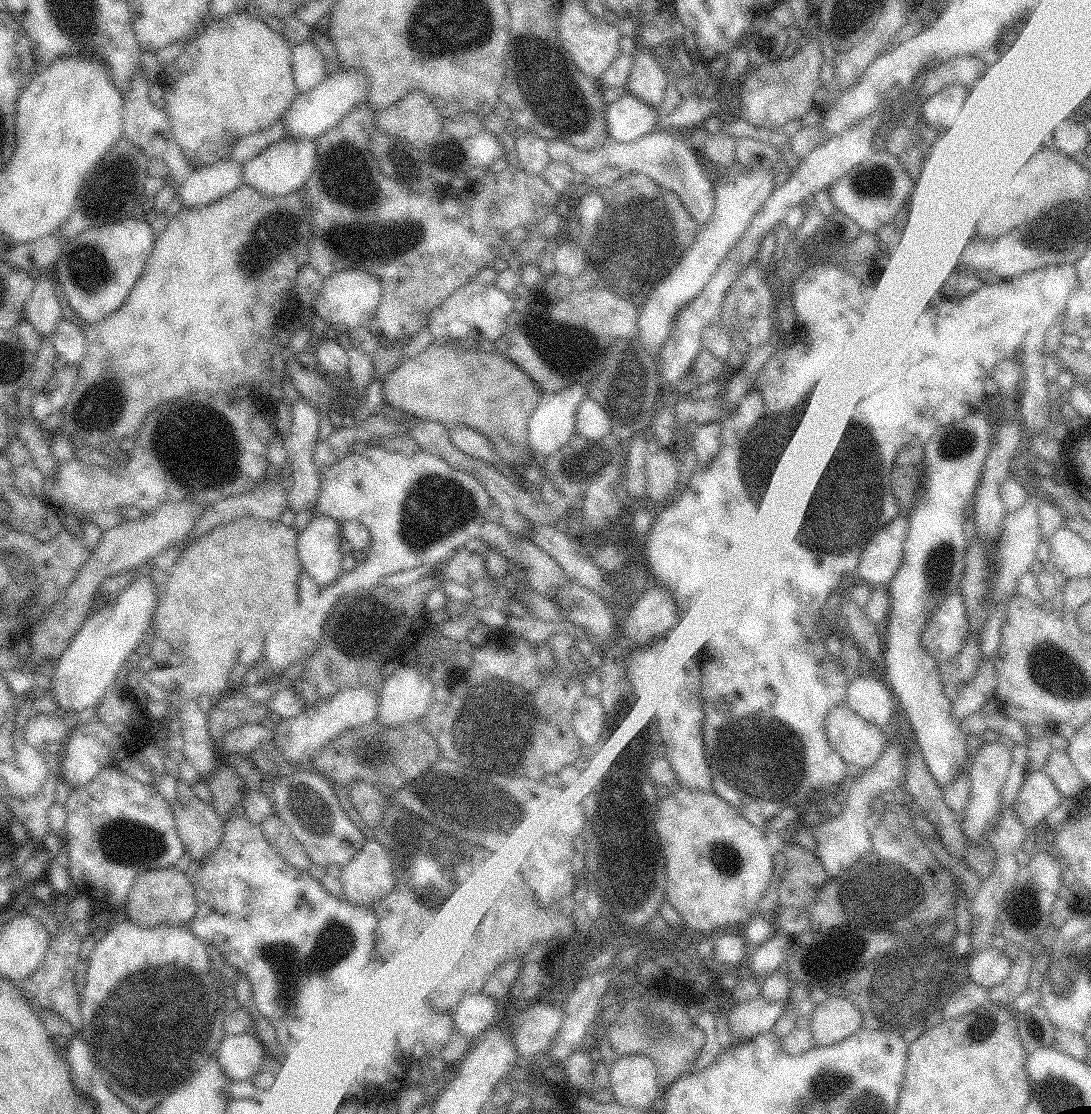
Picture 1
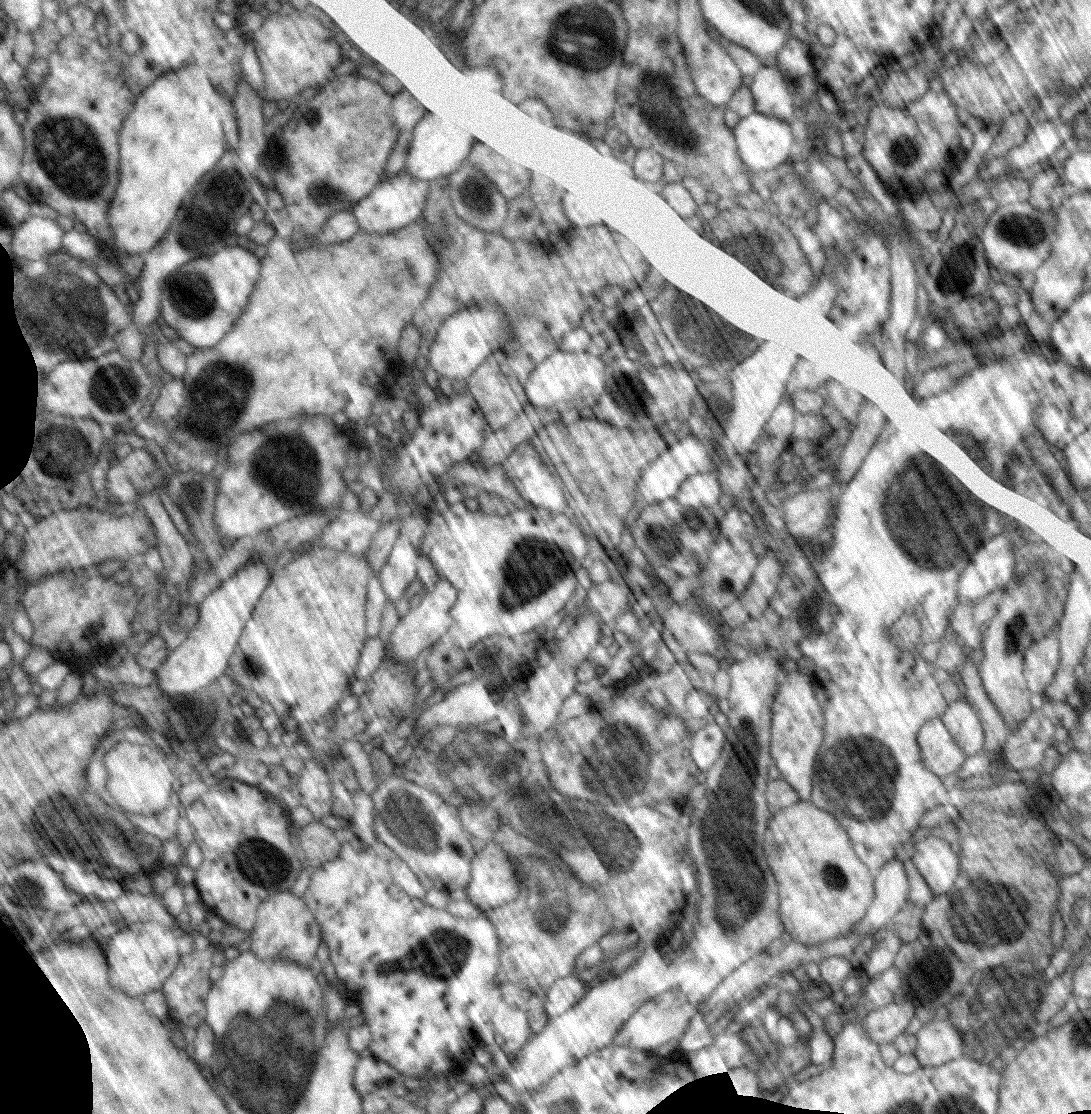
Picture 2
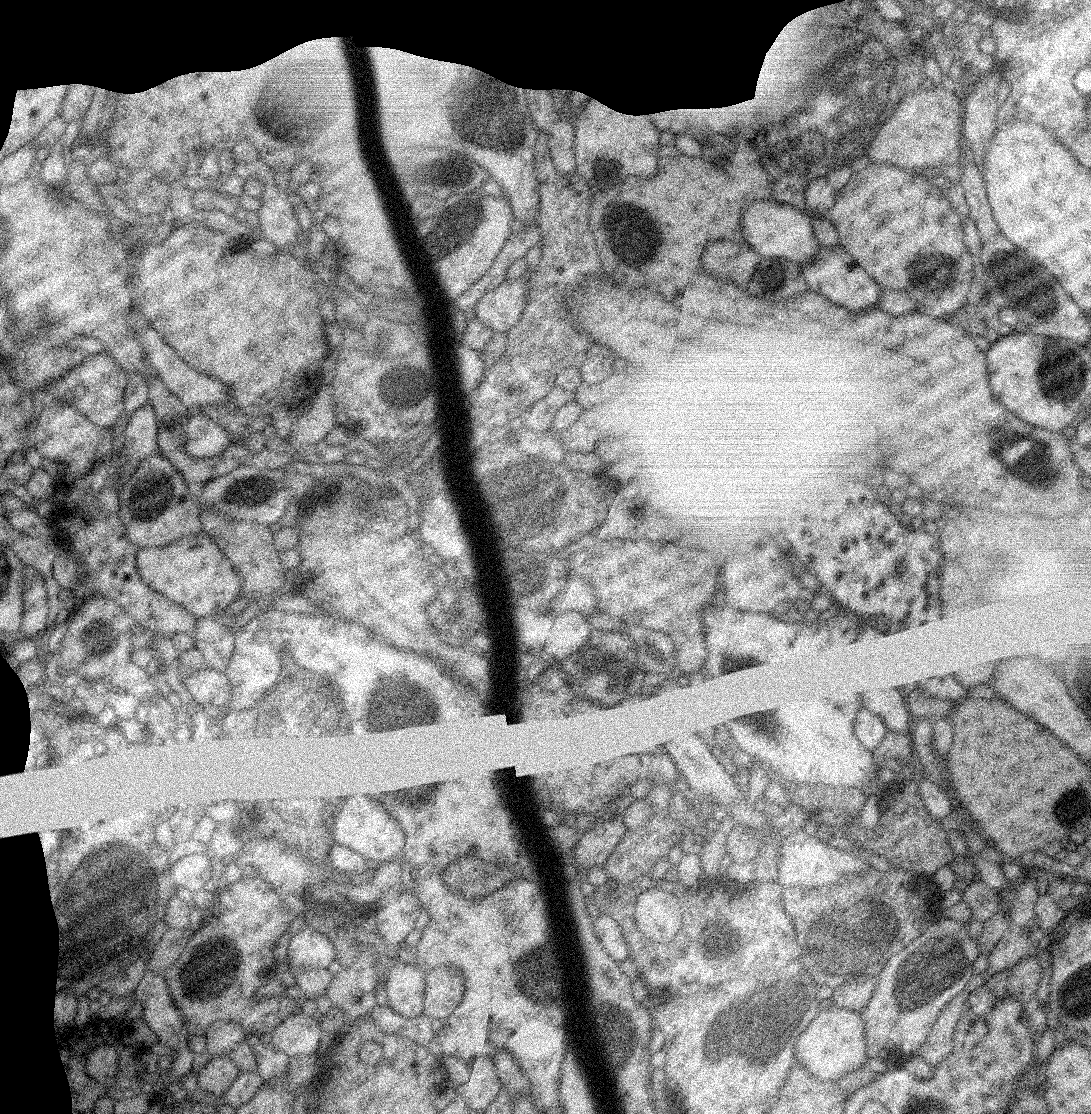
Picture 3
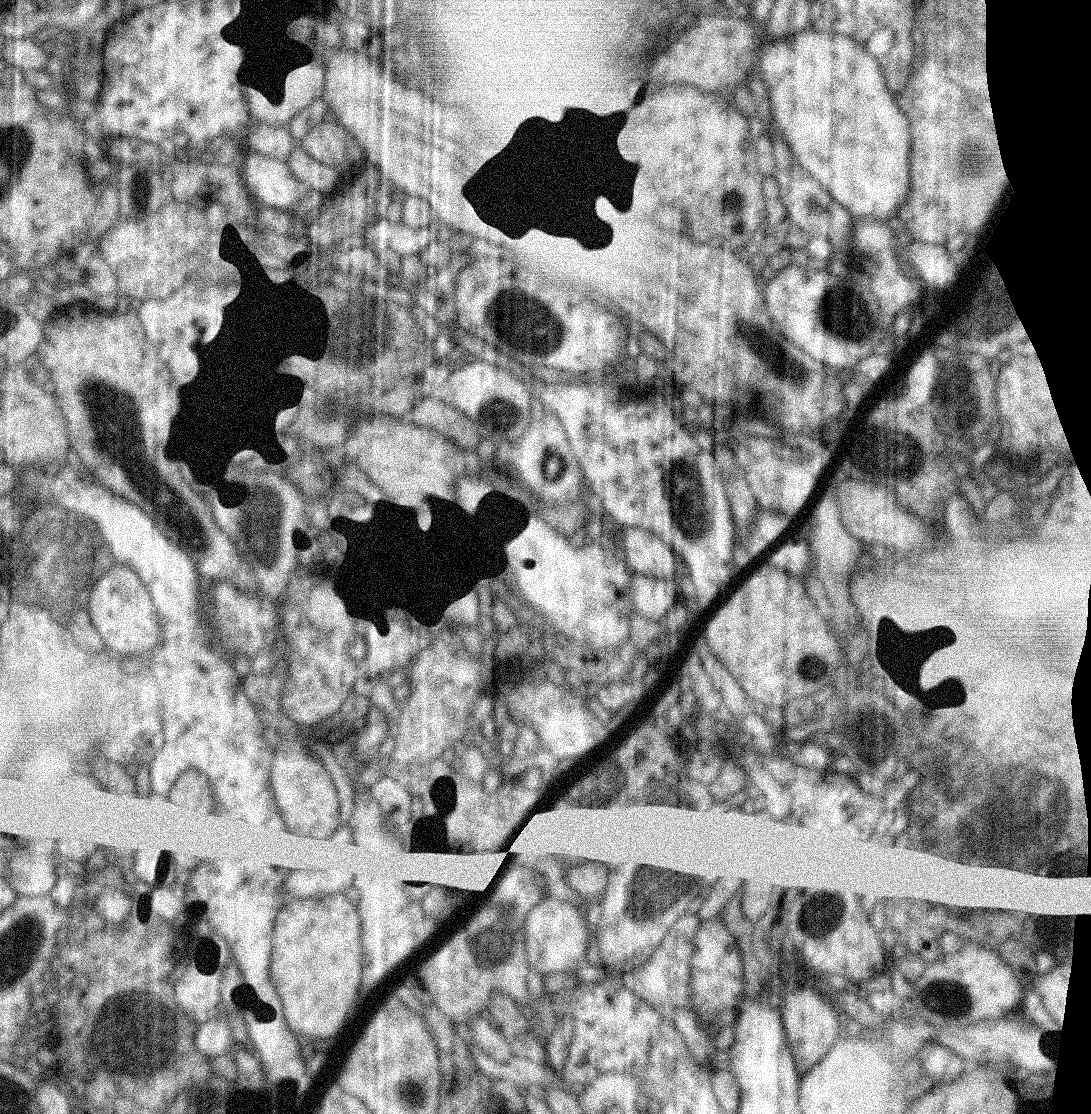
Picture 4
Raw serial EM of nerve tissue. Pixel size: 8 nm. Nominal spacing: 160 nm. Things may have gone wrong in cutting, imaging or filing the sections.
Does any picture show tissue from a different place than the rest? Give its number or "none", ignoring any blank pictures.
none

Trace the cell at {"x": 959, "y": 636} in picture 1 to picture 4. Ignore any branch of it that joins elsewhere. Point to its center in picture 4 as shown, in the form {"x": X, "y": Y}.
{"x": 30, "y": 868}

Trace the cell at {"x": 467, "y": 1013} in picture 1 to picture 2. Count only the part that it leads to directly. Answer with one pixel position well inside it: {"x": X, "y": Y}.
{"x": 567, "y": 992}

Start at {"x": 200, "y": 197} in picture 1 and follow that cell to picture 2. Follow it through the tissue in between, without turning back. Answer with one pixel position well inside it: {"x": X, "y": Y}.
{"x": 340, "y": 229}

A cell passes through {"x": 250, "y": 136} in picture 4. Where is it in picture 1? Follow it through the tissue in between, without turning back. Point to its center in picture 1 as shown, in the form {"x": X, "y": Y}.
{"x": 647, "y": 82}

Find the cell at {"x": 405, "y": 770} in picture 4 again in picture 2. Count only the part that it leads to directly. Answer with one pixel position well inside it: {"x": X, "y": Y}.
{"x": 611, "y": 756}

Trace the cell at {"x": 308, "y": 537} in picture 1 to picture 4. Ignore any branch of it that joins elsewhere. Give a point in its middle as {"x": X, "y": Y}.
{"x": 645, "y": 554}

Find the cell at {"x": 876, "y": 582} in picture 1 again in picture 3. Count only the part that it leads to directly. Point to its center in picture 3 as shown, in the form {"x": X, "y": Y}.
{"x": 362, "y": 826}

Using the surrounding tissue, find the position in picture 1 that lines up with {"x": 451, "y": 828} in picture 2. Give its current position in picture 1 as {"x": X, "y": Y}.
{"x": 341, "y": 812}

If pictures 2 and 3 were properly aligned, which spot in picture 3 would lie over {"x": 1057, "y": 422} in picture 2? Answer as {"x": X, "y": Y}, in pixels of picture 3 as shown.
{"x": 265, "y": 666}

